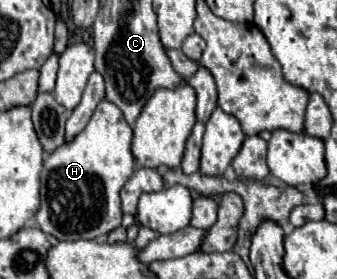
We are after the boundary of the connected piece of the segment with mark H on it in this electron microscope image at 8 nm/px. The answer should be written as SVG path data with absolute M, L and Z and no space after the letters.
M102 100L92 114L88 126L70 142L56 148L46 160L42 168L42 206L36 212L36 222L44 234L50 234L58 240L94 240L98 236L106 236L122 222L122 208L120 208L120 190L126 180L134 172L134 156L130 150L132 144L132 128L126 124L120 110Z

